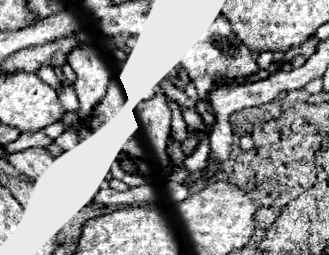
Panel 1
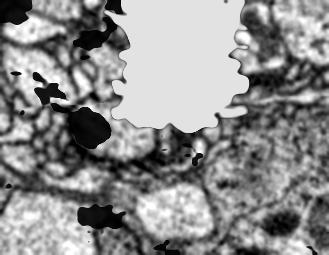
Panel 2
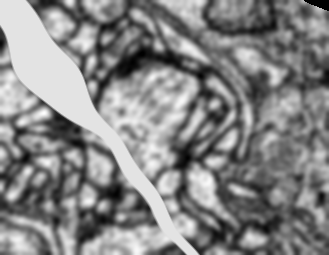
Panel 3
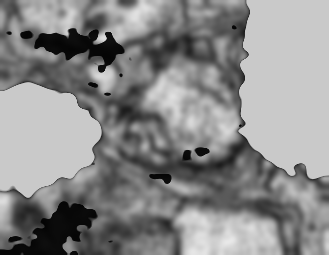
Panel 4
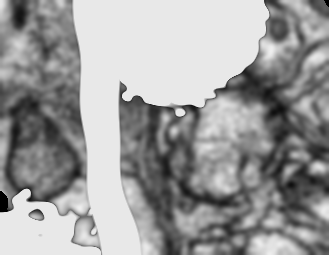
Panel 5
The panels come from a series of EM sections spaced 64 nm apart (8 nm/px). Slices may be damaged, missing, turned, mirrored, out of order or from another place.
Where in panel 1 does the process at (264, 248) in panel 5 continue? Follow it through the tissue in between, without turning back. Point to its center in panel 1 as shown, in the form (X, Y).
(16, 98)

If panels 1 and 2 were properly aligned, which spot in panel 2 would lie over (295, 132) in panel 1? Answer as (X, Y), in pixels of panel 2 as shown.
(276, 146)

